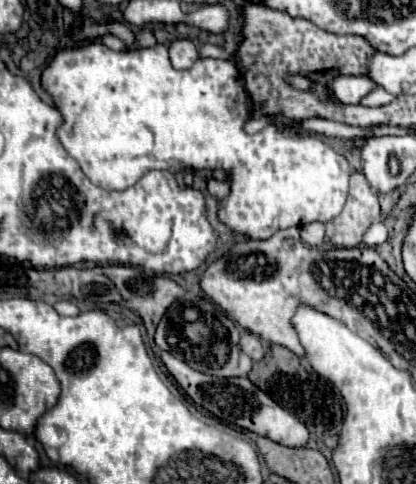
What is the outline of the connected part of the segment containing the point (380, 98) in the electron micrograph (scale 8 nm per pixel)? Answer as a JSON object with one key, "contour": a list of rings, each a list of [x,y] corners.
{"contour":[[[378,88],[372,94],[368,94],[366,98],[362,98],[360,104],[364,104],[364,106],[384,106],[384,104],[392,102],[394,98],[396,98],[394,94],[388,94],[384,88]]]}

